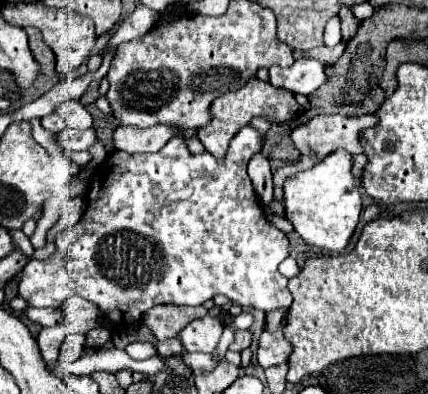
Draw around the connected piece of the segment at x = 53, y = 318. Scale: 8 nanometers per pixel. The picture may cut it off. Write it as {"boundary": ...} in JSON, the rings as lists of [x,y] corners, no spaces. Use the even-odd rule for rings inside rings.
{"boundary":[[[27,308],[27,318],[41,324],[41,326],[55,326],[63,324],[63,310],[55,308]]]}

